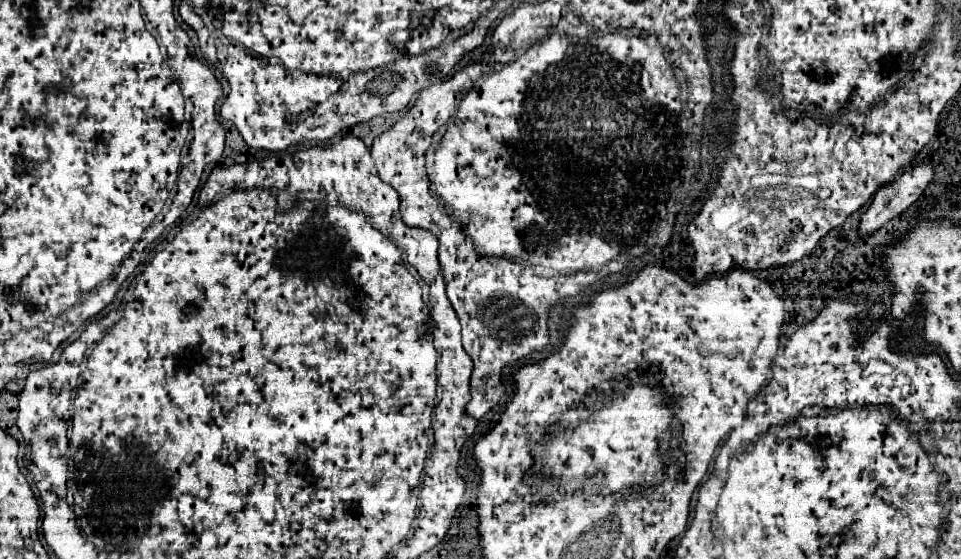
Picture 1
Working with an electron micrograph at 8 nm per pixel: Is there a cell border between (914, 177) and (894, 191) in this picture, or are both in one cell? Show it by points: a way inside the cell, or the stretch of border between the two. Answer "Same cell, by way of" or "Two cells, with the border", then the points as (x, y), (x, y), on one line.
Same cell, by way of (899, 185)

